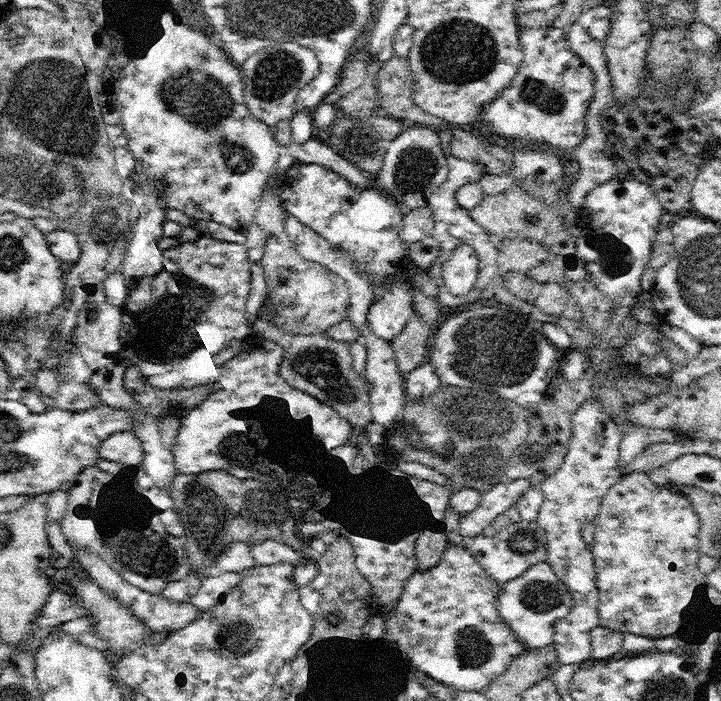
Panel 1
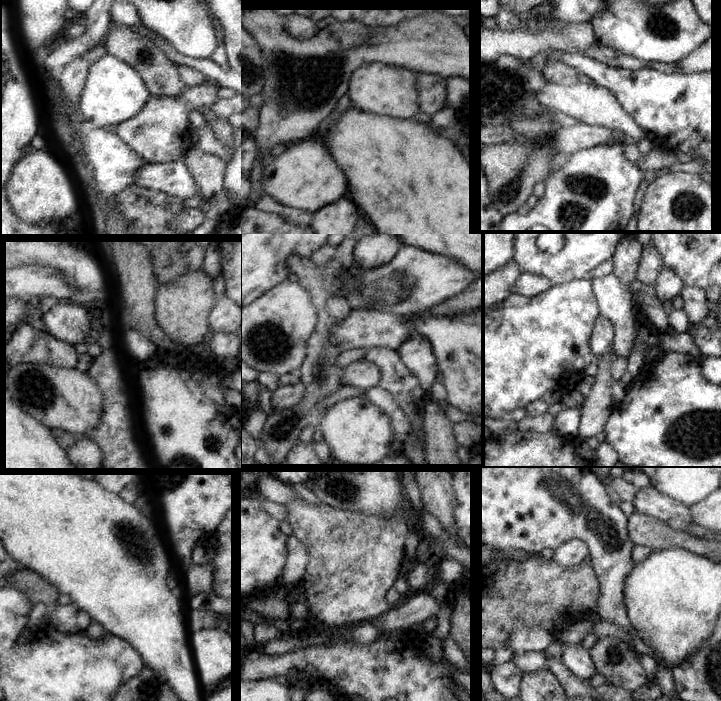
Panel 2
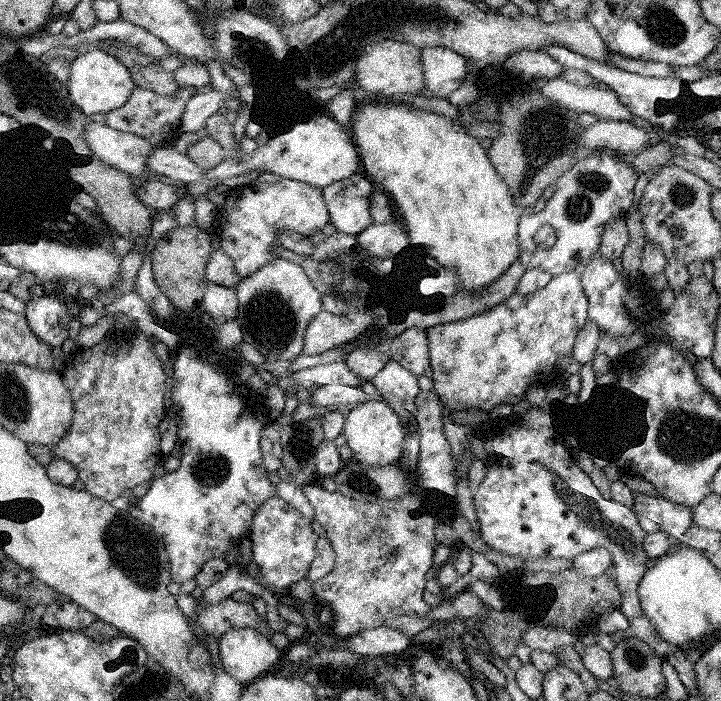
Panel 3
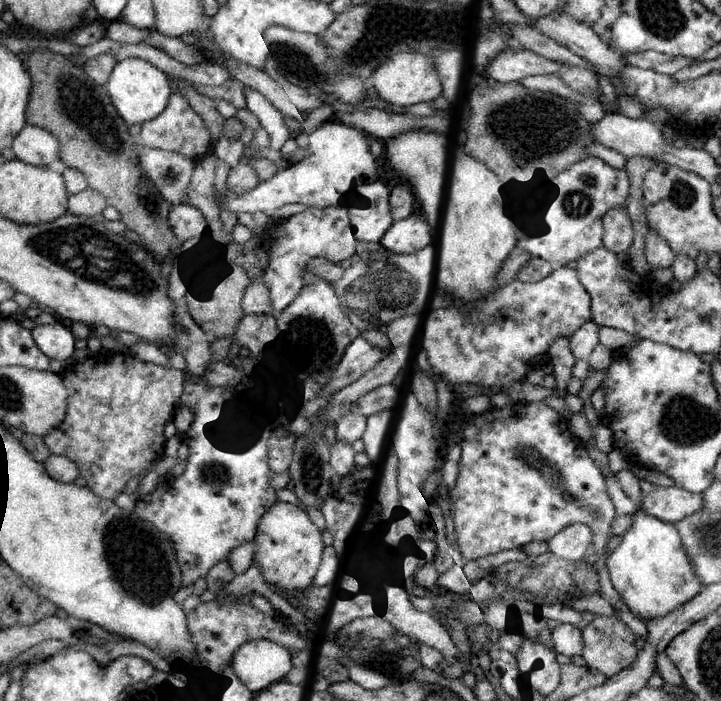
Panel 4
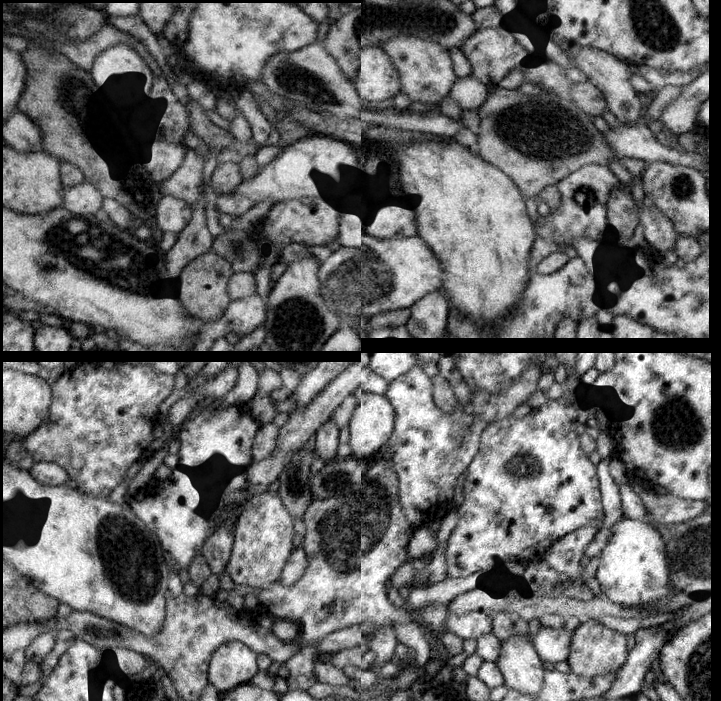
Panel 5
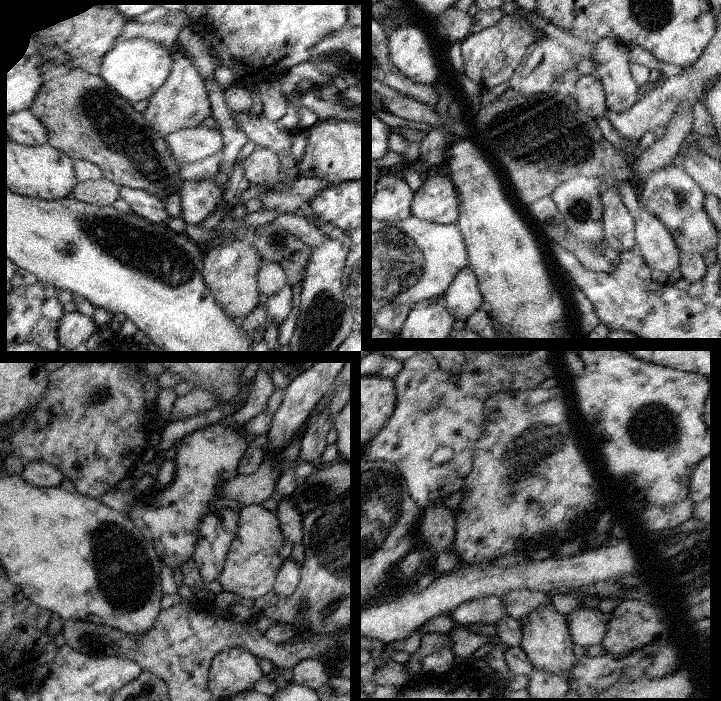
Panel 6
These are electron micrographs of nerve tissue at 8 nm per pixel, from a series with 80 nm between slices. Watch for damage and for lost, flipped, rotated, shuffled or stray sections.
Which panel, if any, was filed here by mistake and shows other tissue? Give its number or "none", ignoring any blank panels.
1

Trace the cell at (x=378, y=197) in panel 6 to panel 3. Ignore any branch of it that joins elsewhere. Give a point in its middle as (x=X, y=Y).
(x=350, y=202)

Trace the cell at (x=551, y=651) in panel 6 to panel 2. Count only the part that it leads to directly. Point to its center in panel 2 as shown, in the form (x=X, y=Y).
(x=541, y=691)

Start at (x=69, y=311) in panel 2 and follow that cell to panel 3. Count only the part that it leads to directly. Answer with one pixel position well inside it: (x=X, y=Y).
(x=49, y=316)

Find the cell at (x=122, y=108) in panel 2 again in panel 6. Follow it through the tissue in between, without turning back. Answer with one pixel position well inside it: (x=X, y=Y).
(x=138, y=68)

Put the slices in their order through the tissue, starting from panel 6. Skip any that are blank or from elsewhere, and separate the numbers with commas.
6, 5, 4, 3, 2

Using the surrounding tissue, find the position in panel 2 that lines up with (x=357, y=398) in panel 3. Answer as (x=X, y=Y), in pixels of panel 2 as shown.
(x=335, y=394)

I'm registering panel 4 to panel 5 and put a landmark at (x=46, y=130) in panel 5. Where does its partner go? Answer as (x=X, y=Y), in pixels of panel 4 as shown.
(x=53, y=140)

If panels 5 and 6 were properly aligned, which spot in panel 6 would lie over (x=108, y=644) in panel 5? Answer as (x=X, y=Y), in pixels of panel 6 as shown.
(x=101, y=652)

